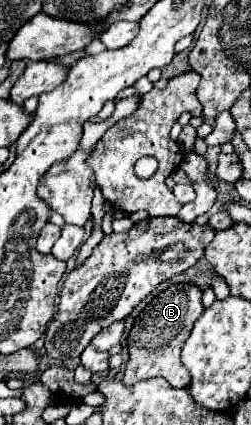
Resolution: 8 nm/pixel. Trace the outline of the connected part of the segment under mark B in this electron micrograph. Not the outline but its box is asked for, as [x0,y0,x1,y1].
[123,284,201,388]

